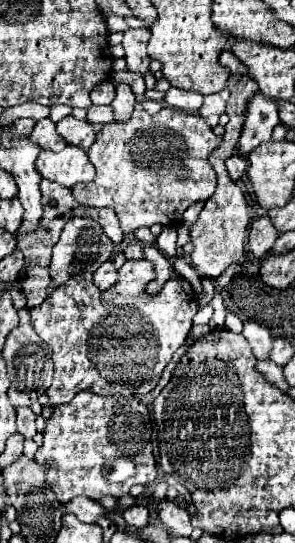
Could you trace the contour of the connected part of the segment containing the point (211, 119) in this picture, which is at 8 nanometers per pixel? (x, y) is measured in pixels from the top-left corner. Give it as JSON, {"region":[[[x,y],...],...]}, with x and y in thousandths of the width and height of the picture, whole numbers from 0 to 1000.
{"region":[[[766,160],[763,168],[749,171],[729,171],[729,175],[708,175],[692,179],[688,193],[675,201],[675,212],[715,230],[729,234],[742,227],[742,215],[763,208],[763,193],[776,186],[780,168]]]}

